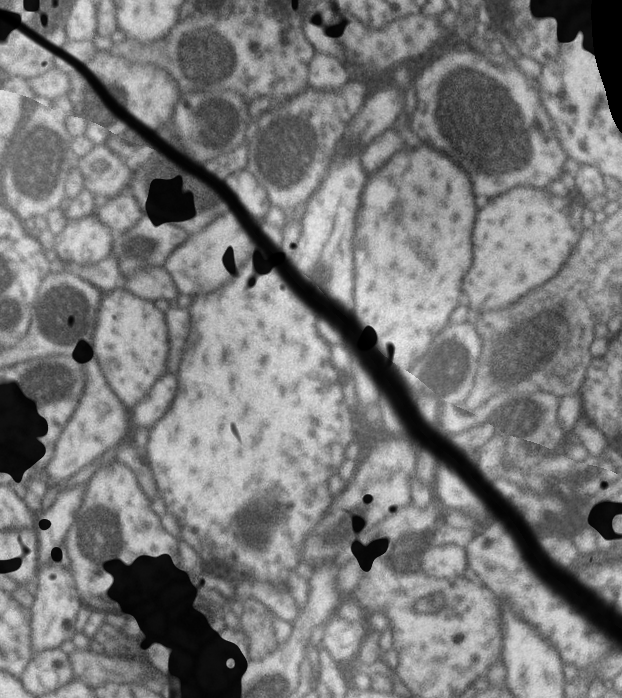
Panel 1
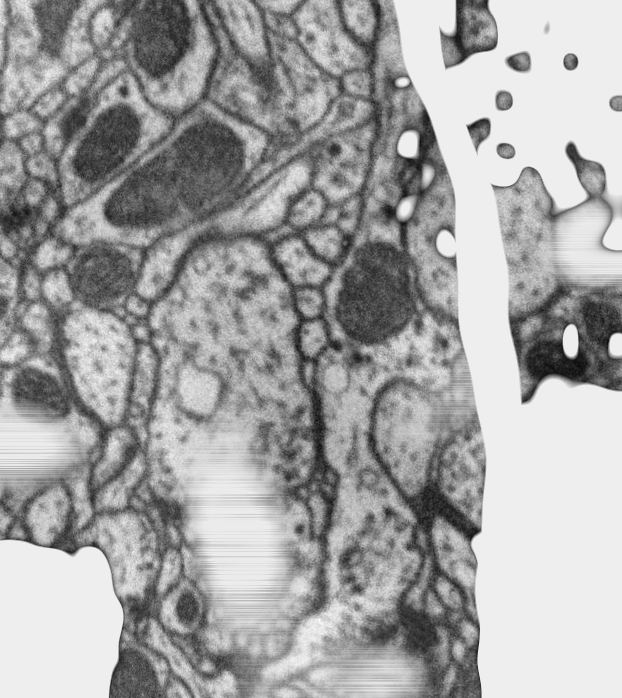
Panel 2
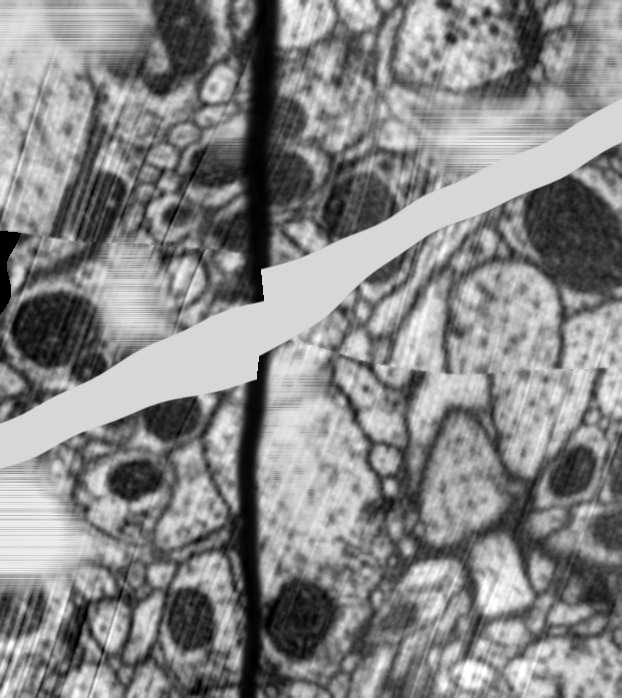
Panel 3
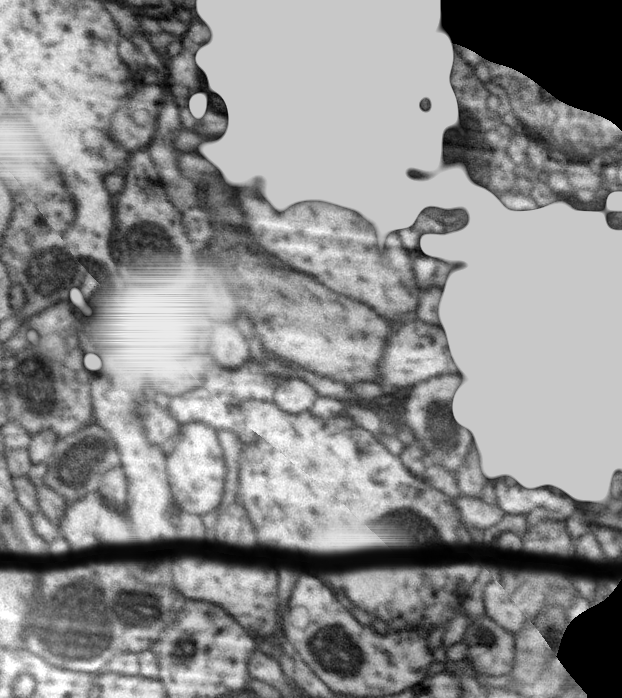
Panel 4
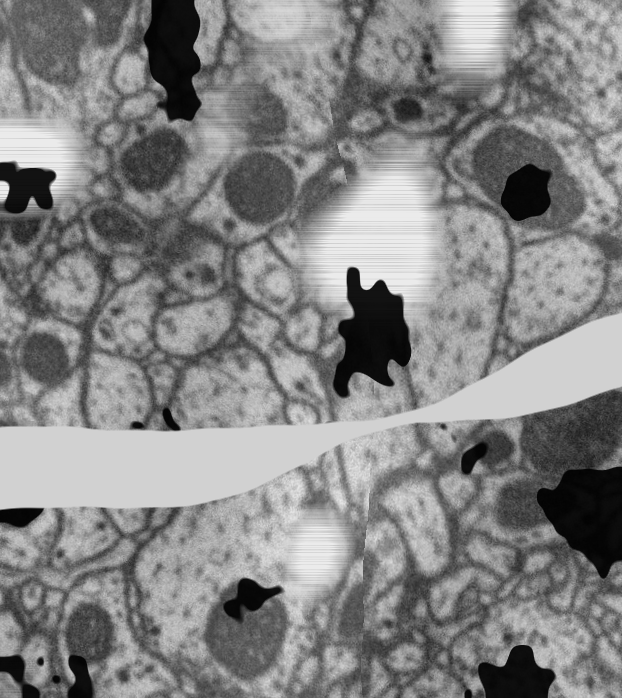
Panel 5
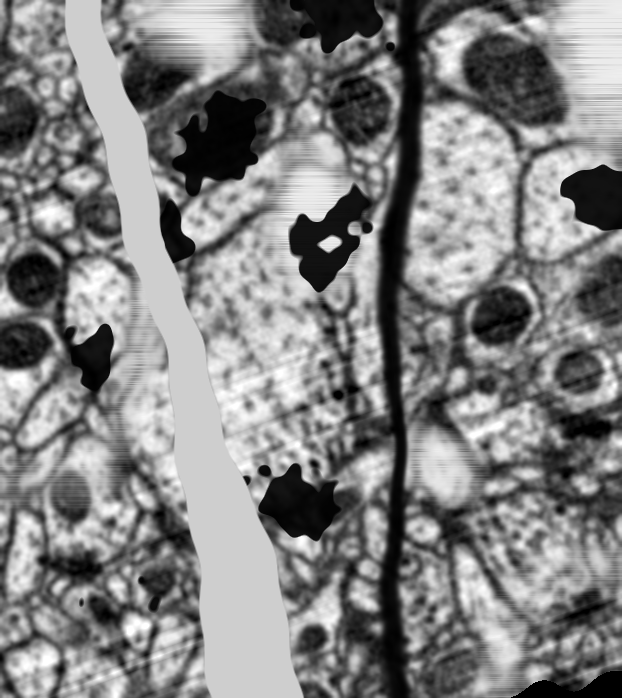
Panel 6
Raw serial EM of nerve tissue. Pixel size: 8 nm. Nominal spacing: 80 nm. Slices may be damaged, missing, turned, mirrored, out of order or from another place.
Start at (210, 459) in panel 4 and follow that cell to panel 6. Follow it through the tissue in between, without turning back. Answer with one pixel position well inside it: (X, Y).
(211, 217)

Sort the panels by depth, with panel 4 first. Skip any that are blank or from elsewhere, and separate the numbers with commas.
4, 5, 3, 1, 6, 2

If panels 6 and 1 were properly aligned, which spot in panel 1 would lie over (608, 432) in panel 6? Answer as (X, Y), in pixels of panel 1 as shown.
(585, 497)

